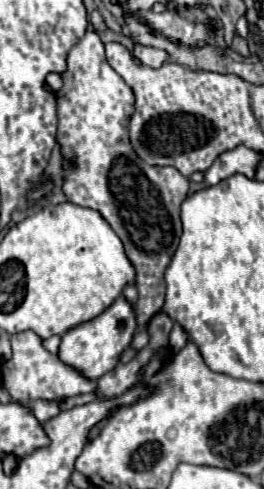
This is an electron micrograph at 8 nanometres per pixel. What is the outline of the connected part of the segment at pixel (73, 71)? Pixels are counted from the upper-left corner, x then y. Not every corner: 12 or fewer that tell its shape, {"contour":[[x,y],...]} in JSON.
{"contour":[[99,33],[55,93],[67,201],[97,209],[163,307],[189,179],[129,141],[133,89]]}

